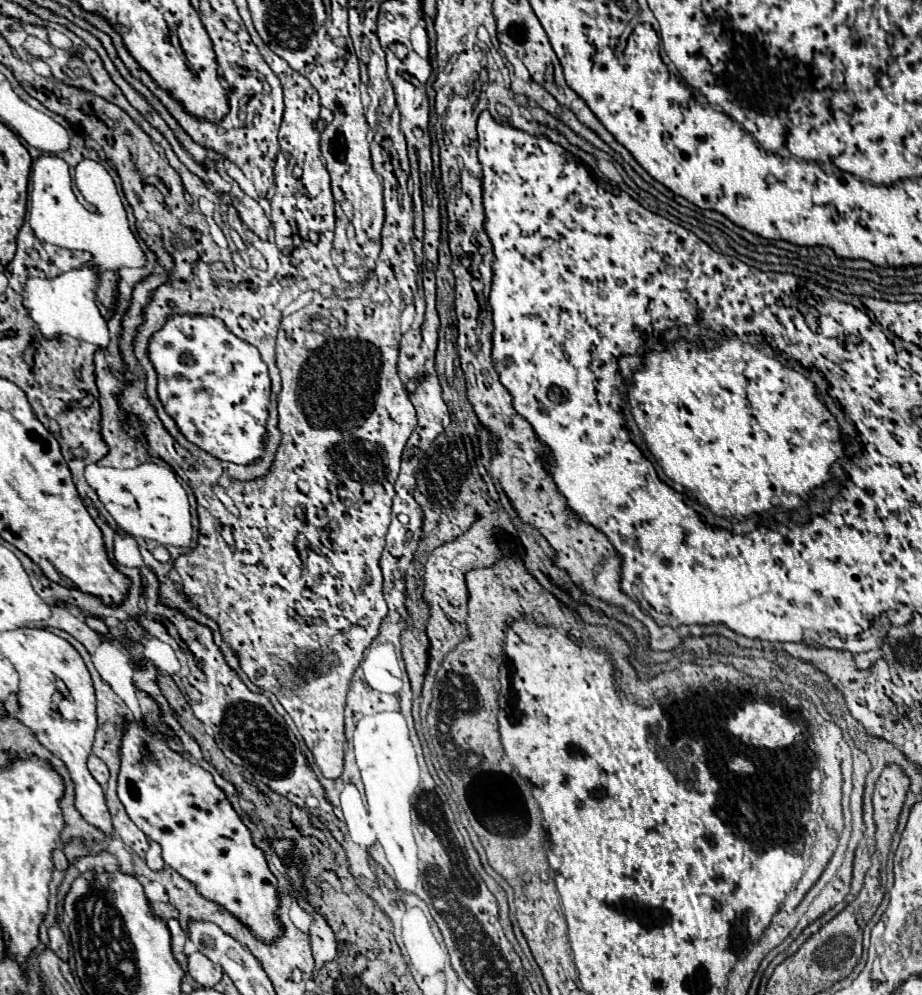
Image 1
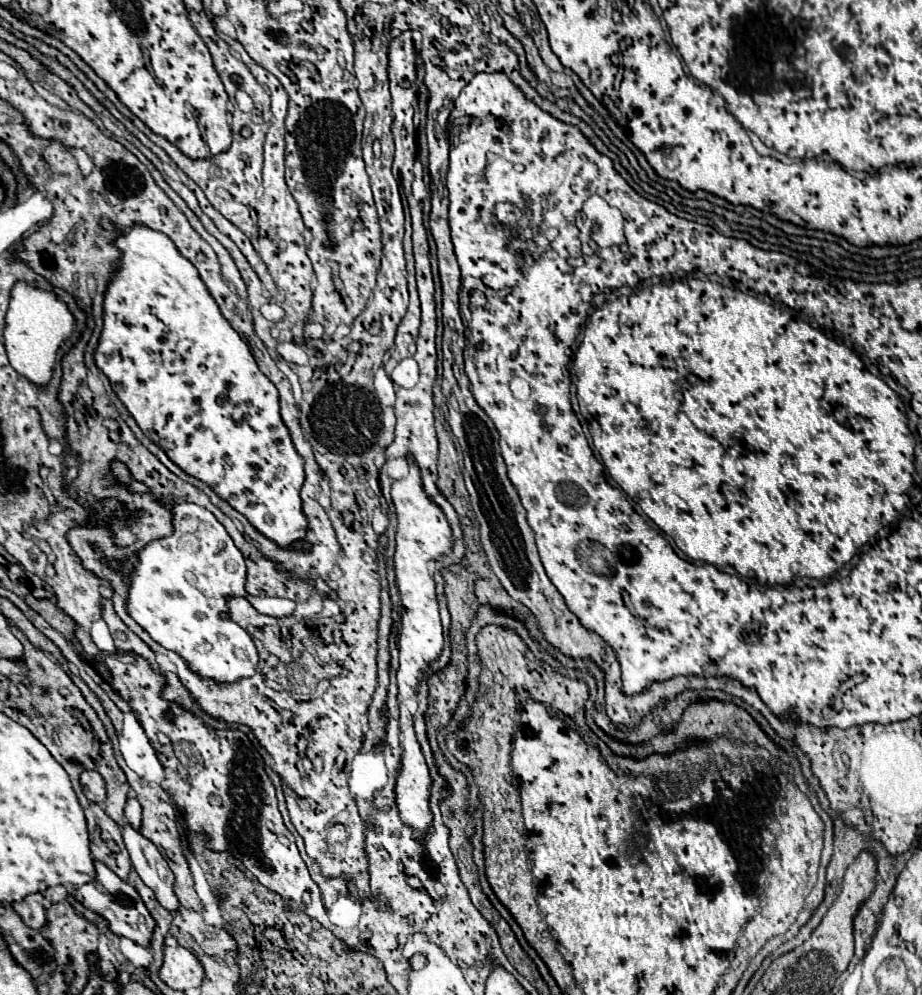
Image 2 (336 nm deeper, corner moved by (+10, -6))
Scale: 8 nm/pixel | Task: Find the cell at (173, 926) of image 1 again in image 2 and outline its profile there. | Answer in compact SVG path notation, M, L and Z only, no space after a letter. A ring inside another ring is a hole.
M94 860L94 868L96 868L96 878L92 882L88 882L88 884L82 884L80 888L74 888L72 896L80 904L84 904L88 910L100 914L108 922L108 928L116 936L130 938L132 942L136 942L140 946L150 944L150 936L152 936L152 930L154 930L154 918L150 916L150 912L146 912L146 906L142 904L142 898L138 896L138 892L126 880L118 878L100 860Z

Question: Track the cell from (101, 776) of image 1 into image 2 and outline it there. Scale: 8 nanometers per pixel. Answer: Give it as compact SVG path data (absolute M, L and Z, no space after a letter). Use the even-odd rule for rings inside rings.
M88 770L88 772L82 772L80 776L80 784L82 784L82 790L86 794L86 798L94 804L104 804L106 800L106 786L104 786L104 780L98 772L94 770Z

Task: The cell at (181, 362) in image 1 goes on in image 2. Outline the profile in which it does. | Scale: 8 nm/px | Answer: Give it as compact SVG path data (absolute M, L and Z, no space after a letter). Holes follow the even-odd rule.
M132 224L130 228L126 228L124 232L120 232L116 236L114 244L120 252L120 258L118 258L118 266L116 266L114 274L110 276L106 292L104 292L104 326L102 326L102 334L98 338L98 346L96 346L96 352L94 352L94 362L96 362L98 370L102 370L108 376L112 390L122 400L126 410L134 416L134 420L138 422L142 432L154 444L158 444L178 468L182 468L186 474L200 478L204 484L208 484L222 500L226 500L234 510L244 514L250 520L250 524L260 534L264 534L268 540L272 540L276 546L280 546L284 550L298 552L298 554L308 552L312 548L312 544L306 542L308 518L302 512L302 498L300 498L300 488L304 484L304 460L296 452L292 438L290 438L290 432L280 418L280 404L276 402L278 392L276 392L274 384L260 372L248 344L238 336L238 332L222 316L216 300L210 296L210 292L208 292L206 284L202 282L194 264L178 252L174 242L166 234L158 232L158 236L154 236L152 228L148 228L144 224Z

